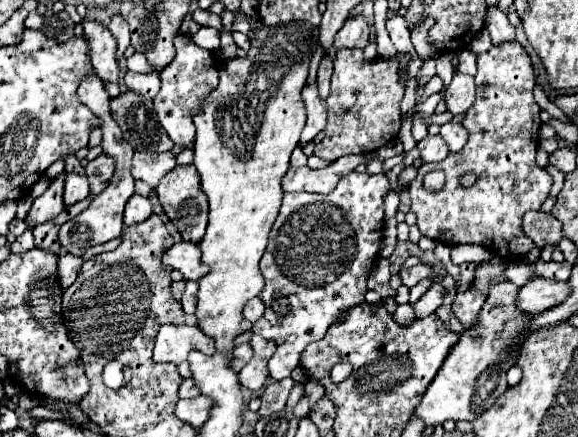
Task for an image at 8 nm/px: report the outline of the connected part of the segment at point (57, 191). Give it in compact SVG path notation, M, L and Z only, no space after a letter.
M67 172L55 176L49 184L49 188L33 200L33 206L27 214L27 226L37 226L37 224L43 224L51 218L55 218L65 206L63 206L63 182L65 182L65 176Z

